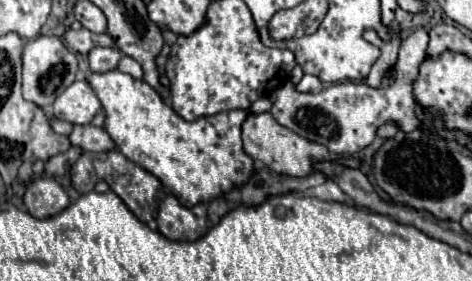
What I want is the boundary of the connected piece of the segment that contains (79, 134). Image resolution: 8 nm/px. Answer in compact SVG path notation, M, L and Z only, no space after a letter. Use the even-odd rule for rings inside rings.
M93 124L75 126L69 140L73 146L83 148L85 152L109 152L115 148L115 142L105 132L105 128L97 128Z

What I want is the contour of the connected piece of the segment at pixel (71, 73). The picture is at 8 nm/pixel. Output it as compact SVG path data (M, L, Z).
M41 35L37 38L24 40L23 46L23 98L29 102L35 102L41 108L47 108L55 102L55 98L71 86L75 80L79 68L77 68L77 58L73 52L67 50L67 46L61 42L60 37Z

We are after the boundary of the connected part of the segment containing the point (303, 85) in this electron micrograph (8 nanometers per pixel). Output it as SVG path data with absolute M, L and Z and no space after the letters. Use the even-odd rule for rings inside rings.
M305 74L295 88L297 88L299 92L311 92L311 94L317 94L317 92L323 90L321 80L319 80L317 76L313 76L313 74Z

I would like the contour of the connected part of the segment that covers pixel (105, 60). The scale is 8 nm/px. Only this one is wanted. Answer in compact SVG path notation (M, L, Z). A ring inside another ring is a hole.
M93 48L89 52L91 72L111 72L117 68L121 52L117 48Z

